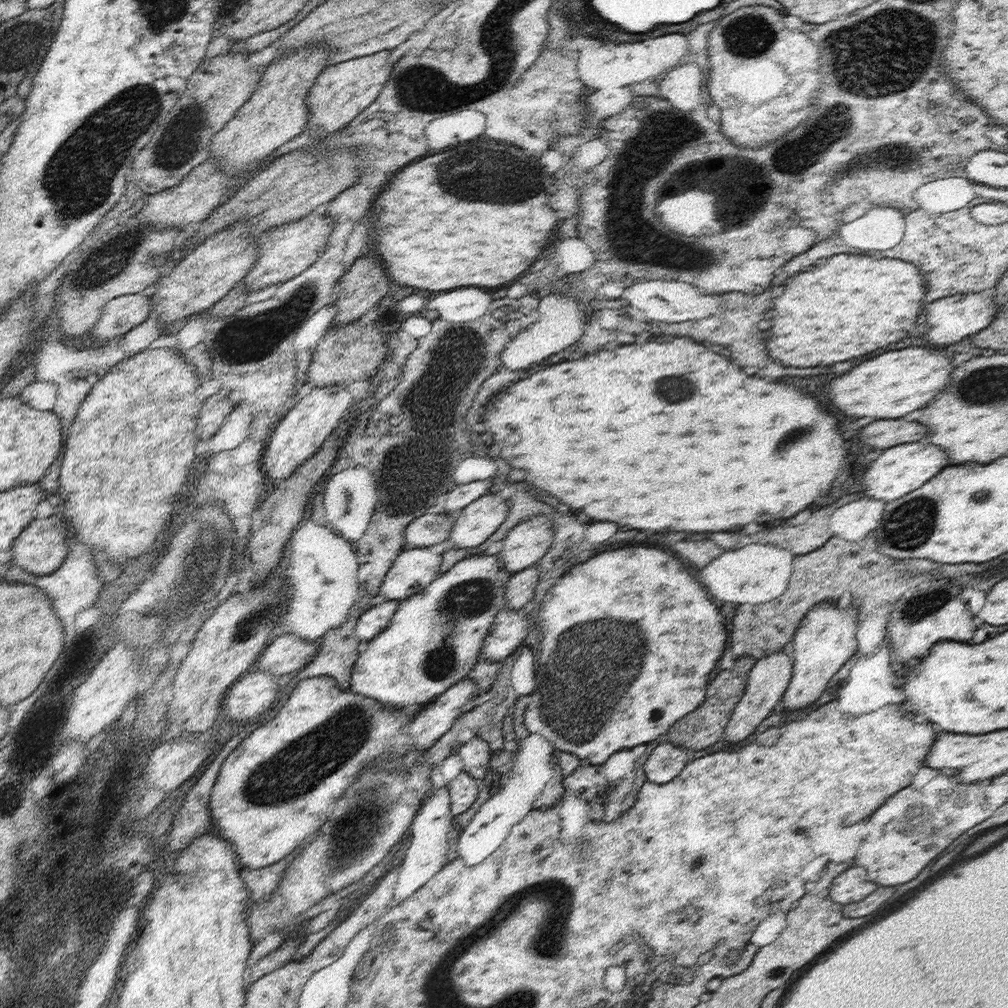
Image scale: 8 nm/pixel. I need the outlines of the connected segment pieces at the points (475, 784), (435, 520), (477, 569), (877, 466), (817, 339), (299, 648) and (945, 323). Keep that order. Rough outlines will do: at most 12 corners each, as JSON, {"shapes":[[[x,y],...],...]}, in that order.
{"shapes":[[[465,770],[446,784],[454,818],[477,800],[481,782]],[[426,513],[404,531],[408,548],[449,538],[455,514]],[[463,558],[399,601],[350,690],[427,705],[481,656],[512,576]],[[897,444],[868,466],[860,494],[886,503],[927,483],[948,455]],[[836,254],[788,280],[766,348],[784,366],[886,352],[924,280]],[[282,633],[270,639],[258,670],[284,676],[304,668],[318,641]],[[993,291],[946,296],[930,304],[926,340],[951,349],[987,328]]]}

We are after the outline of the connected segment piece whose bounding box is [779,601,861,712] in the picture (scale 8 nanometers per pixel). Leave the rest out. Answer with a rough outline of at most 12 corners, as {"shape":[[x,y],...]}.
{"shape":[[818,603],[792,640],[793,675],[779,704],[818,700],[858,655],[860,613]]}

